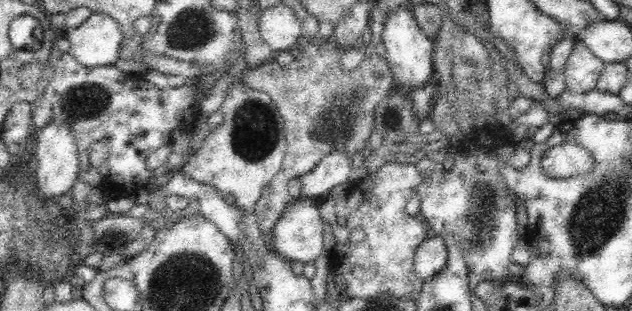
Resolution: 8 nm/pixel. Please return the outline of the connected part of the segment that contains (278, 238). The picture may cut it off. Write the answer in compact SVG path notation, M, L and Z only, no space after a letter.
M299 196L285 208L285 212L277 219L271 237L268 238L270 248L290 262L296 260L297 262L313 263L315 258L324 252L323 234L325 234L325 229L323 229L323 223L318 201L308 196Z

